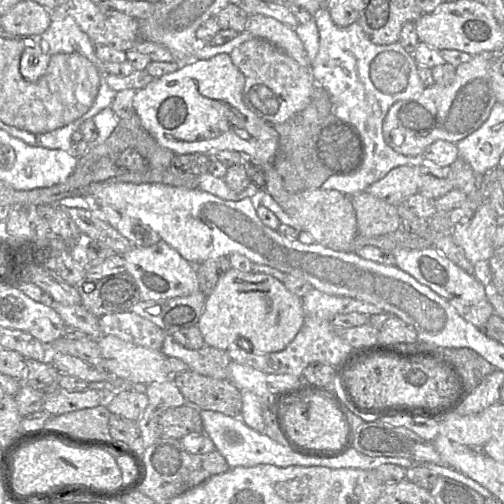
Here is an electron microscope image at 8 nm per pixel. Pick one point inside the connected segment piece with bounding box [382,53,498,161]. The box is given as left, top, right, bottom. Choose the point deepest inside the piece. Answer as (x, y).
(451, 112)

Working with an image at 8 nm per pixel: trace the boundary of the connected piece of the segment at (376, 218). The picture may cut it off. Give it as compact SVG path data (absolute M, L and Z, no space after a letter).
M368 192L357 193L350 197L356 214L359 235L381 236L401 227L401 218L396 205L378 199Z

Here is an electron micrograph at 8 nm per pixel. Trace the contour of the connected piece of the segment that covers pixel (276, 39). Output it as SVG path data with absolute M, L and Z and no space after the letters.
M249 15L248 29L254 38L274 44L302 66L311 67L303 42L294 28L263 15Z

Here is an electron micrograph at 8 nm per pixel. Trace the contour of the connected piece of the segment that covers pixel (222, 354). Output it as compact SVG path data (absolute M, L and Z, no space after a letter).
M166 334L161 352L166 357L175 357L185 362L190 370L216 379L228 379L228 366L231 362L226 351L205 345L201 349L187 349L172 335Z

